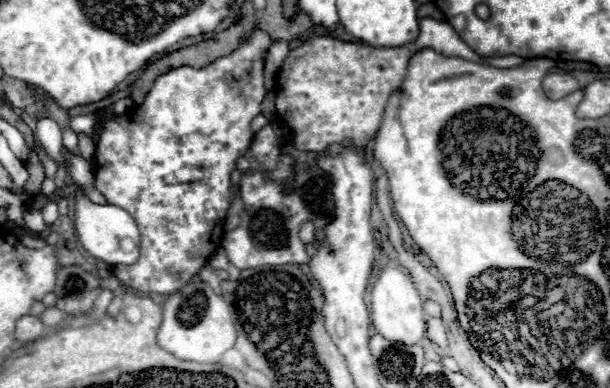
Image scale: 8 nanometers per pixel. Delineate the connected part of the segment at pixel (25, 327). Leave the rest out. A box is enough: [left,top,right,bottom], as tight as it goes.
[16,315,44,345]

